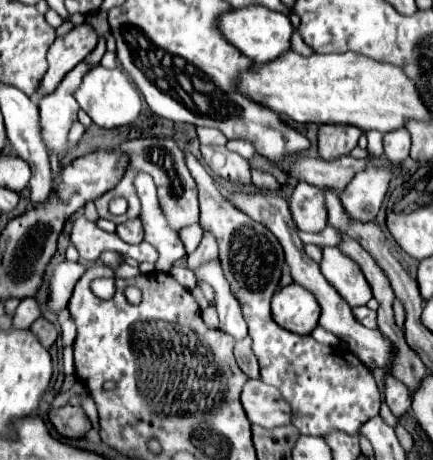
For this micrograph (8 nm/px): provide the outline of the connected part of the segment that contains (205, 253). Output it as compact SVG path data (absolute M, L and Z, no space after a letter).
M203 231L203 239L201 239L201 245L197 247L197 251L193 251L189 255L189 269L195 269L199 267L201 263L209 261L209 259L215 259L217 257L217 241L215 241L215 235L211 231Z

